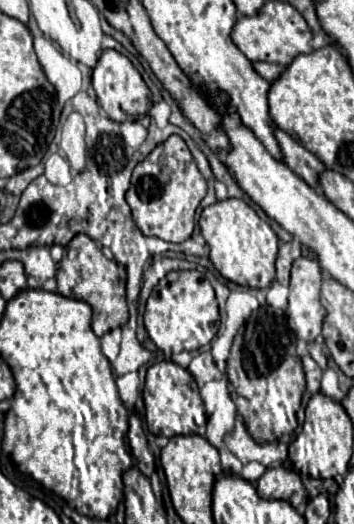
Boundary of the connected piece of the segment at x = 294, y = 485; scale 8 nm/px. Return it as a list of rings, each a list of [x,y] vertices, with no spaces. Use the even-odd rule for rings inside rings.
[[[268,468],[256,482],[256,490],[258,490],[260,498],[286,500],[294,508],[298,508],[298,504],[306,502],[306,490],[302,486],[300,476],[286,468]]]

